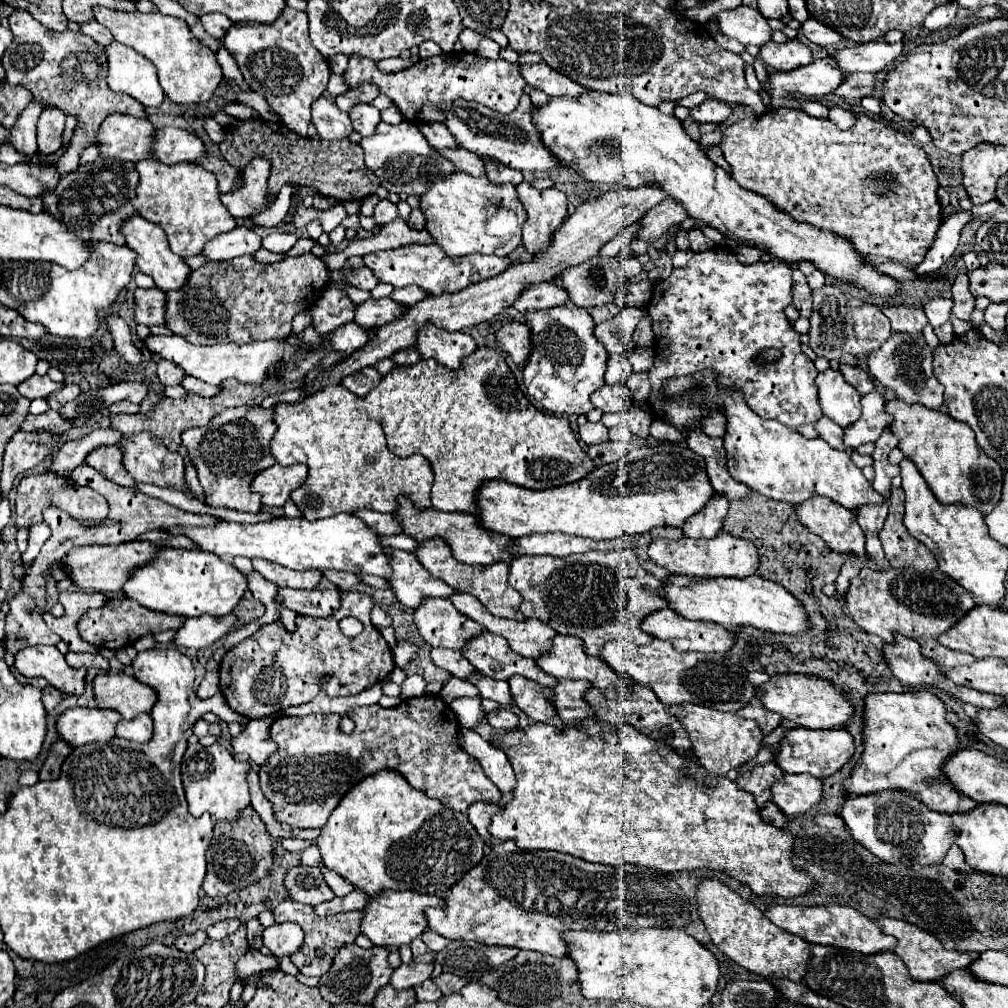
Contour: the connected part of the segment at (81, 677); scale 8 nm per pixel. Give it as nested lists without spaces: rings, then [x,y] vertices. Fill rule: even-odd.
[[[25,646],[15,654],[15,668],[27,678],[45,678],[63,694],[83,694],[87,668],[71,668],[55,646]]]

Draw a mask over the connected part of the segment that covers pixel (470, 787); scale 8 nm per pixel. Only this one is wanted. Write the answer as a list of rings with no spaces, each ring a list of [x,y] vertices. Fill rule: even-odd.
[[[425,694],[419,698],[403,700],[395,708],[381,708],[379,704],[353,708],[347,712],[347,716],[355,722],[351,734],[341,732],[341,714],[311,714],[303,718],[279,716],[271,724],[271,738],[277,744],[277,752],[273,752],[267,758],[265,766],[259,768],[259,786],[263,790],[263,796],[273,804],[275,820],[293,828],[323,828],[323,824],[351,786],[355,786],[365,776],[385,768],[401,772],[413,788],[425,792],[431,798],[441,800],[445,806],[459,812],[465,812],[467,806],[477,800],[491,804],[499,802],[501,792],[497,790],[497,786],[485,776],[477,760],[471,758],[465,750],[461,750],[455,742],[459,730],[455,714],[447,706],[439,710],[439,704],[439,698]]]

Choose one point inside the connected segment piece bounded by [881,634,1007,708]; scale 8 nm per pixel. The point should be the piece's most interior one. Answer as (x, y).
(903, 657)

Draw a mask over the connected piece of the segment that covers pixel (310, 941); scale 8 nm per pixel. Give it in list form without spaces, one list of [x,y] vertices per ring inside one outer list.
[[[287,898],[285,902],[281,902],[279,906],[273,908],[273,916],[275,916],[275,922],[297,922],[301,924],[303,932],[305,932],[305,942],[303,946],[293,954],[291,962],[299,968],[301,974],[305,976],[323,976],[335,954],[339,952],[339,948],[343,944],[349,944],[349,942],[355,942],[355,936],[359,934],[359,924],[361,924],[361,912],[343,912],[343,914],[335,914],[335,916],[323,916],[319,918],[313,908],[309,904],[301,904],[301,902],[293,902],[291,898]]]

